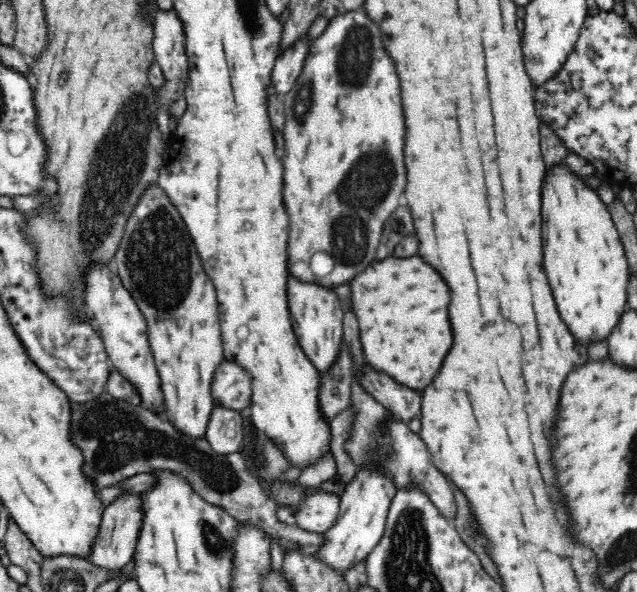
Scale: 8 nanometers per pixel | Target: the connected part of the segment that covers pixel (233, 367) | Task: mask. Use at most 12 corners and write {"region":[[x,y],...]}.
{"region":[[222,361],[213,374],[211,397],[246,413],[250,374]]}

